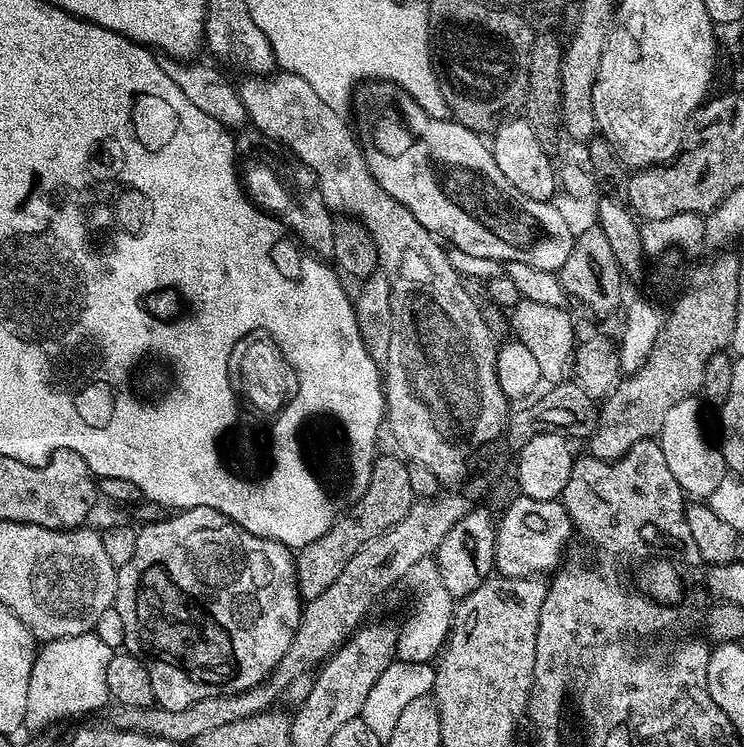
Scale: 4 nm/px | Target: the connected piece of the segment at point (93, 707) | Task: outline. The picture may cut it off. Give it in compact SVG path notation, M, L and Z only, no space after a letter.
M95 631L43 641L37 647L34 666L30 670L30 690L26 694L23 727L44 730L47 724L66 716L84 716L87 712L98 711L100 707L103 709L110 700L106 670L113 655L114 650L106 646Z

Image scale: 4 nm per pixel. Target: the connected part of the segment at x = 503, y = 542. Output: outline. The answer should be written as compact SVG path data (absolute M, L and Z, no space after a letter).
M522 495L515 499L496 524L495 571L510 579L539 577L540 572L555 573L569 551L568 539L574 536L570 514L559 499L535 500Z

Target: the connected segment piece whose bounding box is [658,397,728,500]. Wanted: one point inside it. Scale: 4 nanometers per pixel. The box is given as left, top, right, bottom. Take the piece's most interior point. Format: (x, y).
(698, 466)

